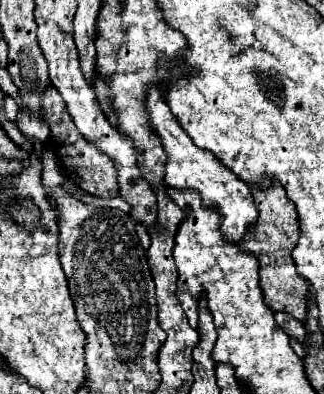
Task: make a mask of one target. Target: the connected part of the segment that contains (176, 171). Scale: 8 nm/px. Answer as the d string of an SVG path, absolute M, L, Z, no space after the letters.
M155 88L149 90L147 112L153 120L151 128L161 138L163 148L169 156L167 166L165 166L167 186L179 188L179 190L185 190L185 188L197 190L201 194L205 206L209 206L221 214L221 228L225 230L225 234L229 234L229 238L233 238L233 242L241 242L245 232L251 226L255 226L255 222L257 222L257 206L253 202L249 186L245 182L241 182L235 174L231 174L231 170L225 168L213 154L197 148L193 144L189 134L185 134L185 130L181 130L177 118L173 118L173 112L169 110L167 102L163 100L163 96Z

